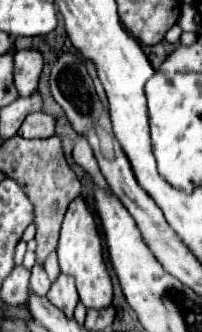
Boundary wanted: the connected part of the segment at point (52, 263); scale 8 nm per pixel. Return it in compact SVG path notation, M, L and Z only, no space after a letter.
M53 251L53 253L47 257L45 271L47 271L47 275L49 275L49 279L51 279L51 281L55 281L55 279L57 279L57 275L59 275L59 261L57 261L57 251Z

